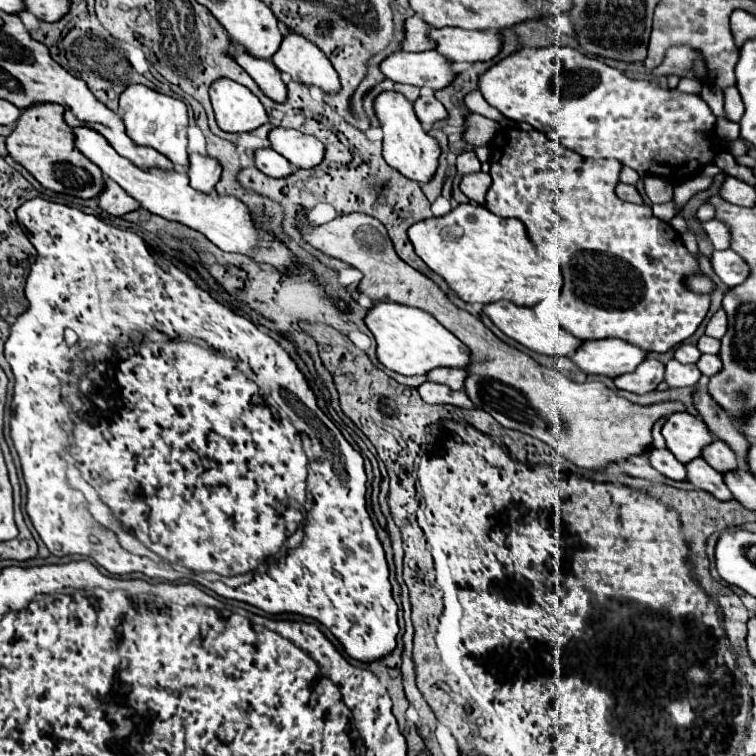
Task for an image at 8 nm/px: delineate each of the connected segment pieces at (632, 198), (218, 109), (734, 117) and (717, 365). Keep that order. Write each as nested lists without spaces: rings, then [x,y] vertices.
[[[618,184],[618,186],[616,186],[616,194],[618,194],[618,198],[622,198],[622,200],[626,200],[626,202],[644,204],[644,200],[642,200],[642,196],[638,194],[636,186],[630,186],[630,184]]]
[[[218,78],[210,86],[216,122],[226,132],[250,132],[268,118],[258,96],[232,78]]]
[[[736,86],[724,90],[724,112],[726,112],[726,118],[732,122],[740,122],[740,118],[744,114],[744,104],[742,104],[742,98],[740,98]]]
[[[702,354],[700,360],[696,362],[696,366],[700,368],[702,374],[714,376],[722,368],[722,362],[720,362],[720,356],[718,354]]]

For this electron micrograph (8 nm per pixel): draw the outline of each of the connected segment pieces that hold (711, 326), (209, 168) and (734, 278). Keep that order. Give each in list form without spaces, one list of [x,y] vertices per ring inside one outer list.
[[[718,310],[710,318],[710,322],[706,326],[706,334],[712,336],[712,338],[722,338],[726,334],[726,312],[724,310]]]
[[[190,154],[190,166],[188,166],[188,178],[190,186],[198,192],[210,194],[214,192],[216,182],[220,180],[220,164],[210,158],[210,156],[200,156],[200,154]]]
[[[730,248],[714,250],[710,264],[712,264],[712,270],[716,272],[716,276],[730,288],[744,282],[748,276],[748,264],[742,262],[742,258],[736,256],[734,250],[730,250]]]

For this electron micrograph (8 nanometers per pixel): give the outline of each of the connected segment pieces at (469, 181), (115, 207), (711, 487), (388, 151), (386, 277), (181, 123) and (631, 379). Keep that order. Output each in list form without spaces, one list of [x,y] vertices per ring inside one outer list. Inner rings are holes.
[[[476,172],[476,174],[468,174],[462,178],[460,182],[460,190],[476,204],[484,204],[486,200],[486,192],[490,190],[490,184],[492,184],[492,178],[490,174],[484,174],[484,172]]]
[[[104,176],[104,190],[98,196],[98,204],[102,210],[106,210],[112,216],[124,216],[126,212],[140,208],[140,204],[132,196],[120,190],[120,186],[106,176]]]
[[[694,458],[692,462],[684,464],[688,480],[694,484],[694,488],[700,490],[708,490],[710,494],[714,494],[720,500],[728,500],[732,498],[728,486],[722,480],[722,474],[716,472],[712,466],[708,466],[708,462],[704,462],[704,458]]]
[[[384,90],[374,100],[374,112],[376,112],[376,118],[380,120],[380,128],[384,132],[384,140],[382,140],[382,156],[384,156],[384,160],[392,168],[402,172],[406,178],[412,178],[412,180],[416,180],[420,184],[428,182],[436,172],[440,146],[420,126],[416,114],[412,110],[412,102],[406,100],[406,96],[400,94],[400,92]]]
[[[300,208],[296,212],[296,228],[312,248],[350,264],[364,274],[358,284],[358,292],[378,302],[406,304],[436,316],[446,330],[470,348],[472,360],[466,368],[468,376],[464,380],[464,392],[474,406],[486,410],[504,428],[518,430],[546,442],[580,468],[600,470],[610,462],[642,454],[652,446],[652,424],[662,416],[684,410],[684,404],[680,402],[662,402],[652,406],[632,404],[616,396],[602,382],[576,384],[560,372],[540,366],[528,354],[504,344],[476,316],[454,306],[430,278],[400,260],[384,224],[368,214],[342,214],[328,224],[312,226],[306,210]]]
[[[130,84],[120,94],[120,116],[126,124],[126,134],[140,146],[150,146],[162,154],[166,154],[174,164],[188,166],[186,152],[186,104],[178,98],[160,94],[144,84]]]
[[[646,358],[634,372],[616,376],[614,384],[620,390],[628,390],[634,394],[646,394],[646,392],[656,390],[662,378],[664,378],[664,364],[654,358]]]

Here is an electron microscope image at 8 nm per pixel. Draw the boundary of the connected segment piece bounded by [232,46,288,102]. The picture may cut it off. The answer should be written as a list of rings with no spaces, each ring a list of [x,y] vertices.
[[[234,46],[232,56],[254,78],[254,82],[260,86],[260,90],[268,98],[272,98],[274,102],[284,102],[288,98],[288,90],[286,90],[286,84],[280,78],[280,70],[270,60],[254,58],[242,46]]]

